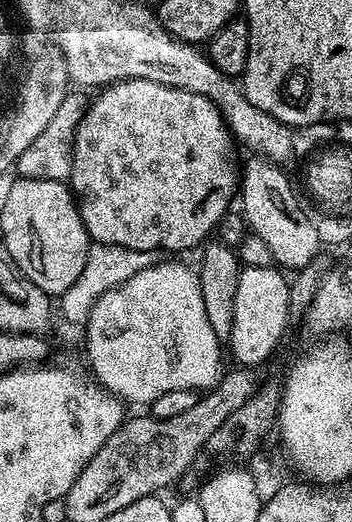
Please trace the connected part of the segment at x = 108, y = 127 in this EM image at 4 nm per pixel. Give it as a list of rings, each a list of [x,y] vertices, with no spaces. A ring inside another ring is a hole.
[[[121,80],[115,84],[107,84],[95,96],[98,97],[95,100],[93,97],[89,101],[86,112],[78,124],[78,132],[74,135],[74,161],[68,181],[70,190],[74,193],[74,199],[78,201],[78,213],[82,216],[91,241],[99,244],[115,244],[132,250],[152,250],[153,252],[161,250],[163,253],[166,251],[166,254],[178,254],[174,252],[186,252],[194,247],[197,249],[207,239],[205,236],[213,228],[215,231],[219,227],[220,221],[231,207],[229,204],[233,200],[235,203],[236,193],[240,188],[240,164],[234,161],[236,141],[230,135],[230,129],[226,121],[222,119],[218,107],[208,98],[195,92],[147,80]]]

